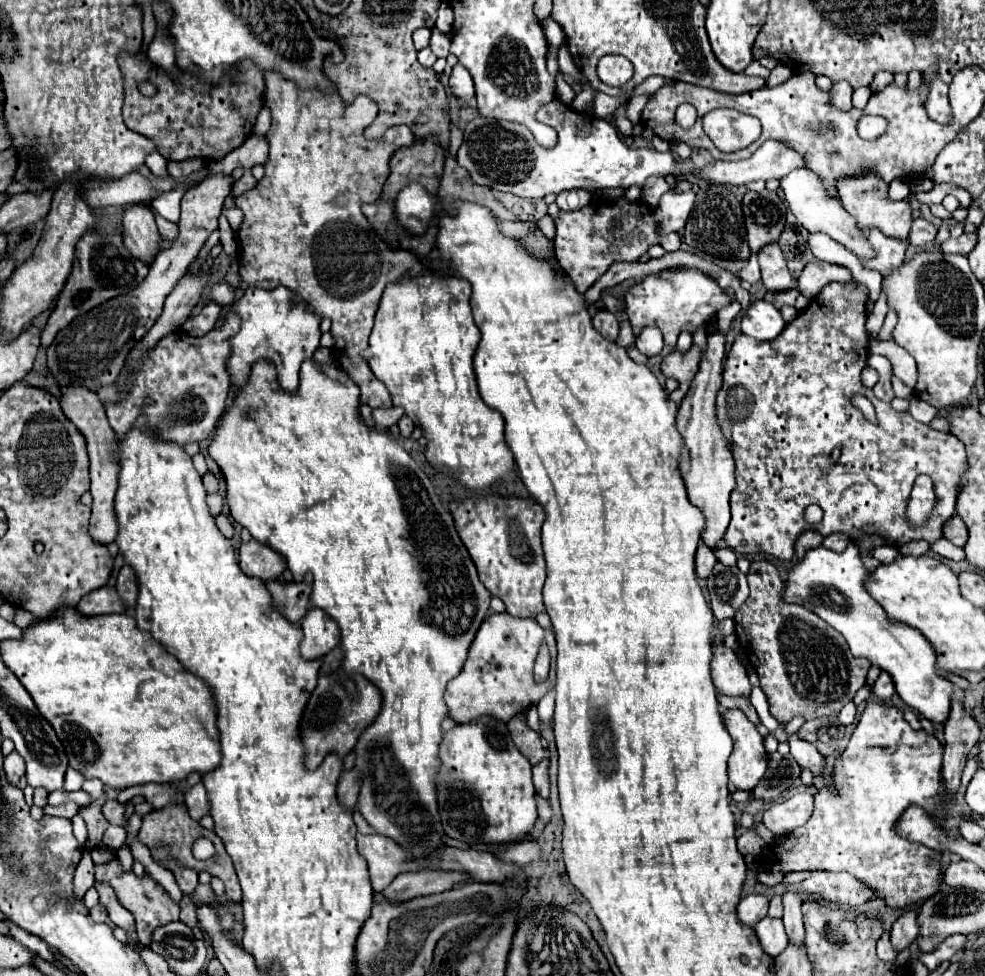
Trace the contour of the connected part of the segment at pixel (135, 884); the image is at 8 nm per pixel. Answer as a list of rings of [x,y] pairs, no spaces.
[[[111,859],[109,863],[95,865],[95,883],[107,883],[113,887],[119,903],[133,913],[137,923],[137,933],[143,945],[151,945],[151,935],[157,927],[167,925],[171,921],[179,921],[179,905],[171,901],[167,891],[159,883],[155,883],[149,875],[139,879],[133,871],[123,871],[123,867],[119,865],[119,859]]]

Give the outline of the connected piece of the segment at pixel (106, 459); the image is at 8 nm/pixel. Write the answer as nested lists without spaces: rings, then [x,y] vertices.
[[[63,387],[61,389],[61,409],[67,415],[67,419],[71,419],[77,429],[85,435],[87,439],[87,449],[89,449],[89,459],[91,459],[91,495],[93,495],[93,513],[91,513],[91,525],[89,525],[89,533],[95,541],[107,545],[111,541],[115,541],[117,537],[117,517],[115,517],[115,509],[113,509],[113,501],[115,501],[115,493],[119,487],[119,461],[117,461],[117,437],[113,433],[113,429],[109,427],[105,409],[97,397],[95,391],[85,389],[85,387]]]

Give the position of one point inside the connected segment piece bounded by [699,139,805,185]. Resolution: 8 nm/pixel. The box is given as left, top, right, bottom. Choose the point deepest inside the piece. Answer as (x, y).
(773, 160)

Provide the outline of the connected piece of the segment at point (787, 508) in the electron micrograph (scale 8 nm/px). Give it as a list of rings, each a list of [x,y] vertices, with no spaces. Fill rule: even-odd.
[[[853,279],[853,283],[831,283],[831,285],[827,285],[827,287],[825,287],[825,289],[823,289],[823,291],[821,291],[821,293],[819,293],[819,295],[817,295],[817,297],[815,297],[815,299],[813,299],[813,301],[811,301],[811,303],[809,303],[809,305],[807,305],[807,309],[805,309],[805,311],[801,311],[801,313],[799,313],[799,315],[797,315],[797,317],[795,317],[795,319],[793,319],[793,321],[791,321],[791,323],[787,323],[787,325],[785,325],[785,329],[783,329],[783,331],[781,331],[781,333],[779,333],[779,335],[777,335],[777,337],[775,337],[775,339],[771,339],[771,341],[759,341],[759,339],[753,339],[753,337],[749,337],[749,335],[743,335],[743,333],[741,333],[741,335],[739,335],[739,337],[737,337],[737,339],[735,339],[735,343],[733,343],[733,347],[731,347],[731,351],[729,351],[729,359],[727,359],[727,379],[726,379],[726,374],[725,374],[725,377],[724,377],[724,374],[723,374],[723,382],[724,382],[724,378],[725,378],[725,380],[726,380],[726,381],[725,381],[725,413],[719,413],[719,417],[721,417],[721,421],[719,421],[719,425],[721,425],[721,429],[723,429],[723,431],[725,431],[725,437],[727,437],[727,439],[729,439],[729,443],[731,443],[731,449],[733,449],[733,457],[735,457],[735,481],[737,481],[737,485],[735,485],[735,489],[733,489],[733,493],[731,493],[731,523],[729,523],[729,527],[727,527],[727,533],[725,533],[725,537],[723,537],[723,539],[725,539],[725,543],[727,543],[727,547],[731,547],[731,549],[733,549],[733,551],[737,551],[737,553],[739,553],[739,555],[751,555],[751,553],[759,553],[759,551],[763,551],[763,553],[769,553],[769,555],[773,555],[773,557],[777,557],[777,559],[781,559],[781,561],[791,561],[791,559],[793,559],[793,545],[795,545],[795,539],[797,539],[797,537],[799,537],[799,533],[803,533],[803,531],[805,531],[805,525],[807,525],[807,529],[815,529],[815,531],[819,531],[819,533],[821,533],[821,535],[823,535],[823,537],[827,537],[827,535],[831,535],[831,533],[837,533],[837,531],[841,531],[841,533],[845,533],[845,535],[847,535],[847,537],[849,537],[849,539],[853,539],[853,541],[857,541],[857,543],[859,543],[859,549],[861,549],[861,553],[863,553],[863,555],[867,555],[867,553],[869,553],[869,549],[873,549],[873,547],[877,547],[877,545],[891,545],[891,547],[901,547],[901,545],[905,545],[905,543],[909,543],[909,541],[919,541],[919,539],[925,539],[925,541],[927,541],[927,543],[933,543],[933,541],[937,541],[937,539],[941,539],[941,525],[943,525],[943,521],[947,521],[947,519],[951,519],[951,517],[953,517],[953,513],[955,513],[955,501],[957,501],[957,493],[959,493],[959,479],[961,479],[961,475],[963,475],[963,473],[965,473],[965,469],[967,469],[967,463],[965,463],[965,461],[967,461],[967,459],[965,459],[965,447],[963,447],[963,443],[961,443],[961,441],[959,441],[959,439],[957,439],[957,437],[955,437],[955,435],[951,435],[951,433],[943,433],[943,431],[935,431],[935,429],[931,429],[931,427],[929,427],[929,425],[925,425],[925,423],[919,423],[919,421],[915,421],[915,419],[913,419],[913,417],[911,417],[911,415],[909,415],[909,413],[899,413],[899,411],[895,411],[895,409],[893,409],[893,407],[891,407],[891,405],[889,405],[889,403],[883,403],[883,401],[879,401],[879,399],[877,399],[877,397],[875,397],[875,395],[873,395],[873,391],[871,391],[871,389],[867,389],[867,387],[863,387],[863,383],[861,383],[861,371],[863,371],[863,369],[865,369],[865,367],[867,367],[867,353],[869,353],[869,335],[867,335],[867,329],[865,329],[865,321],[867,321],[867,311],[865,311],[865,303],[867,303],[867,299],[869,299],[869,289],[867,289],[867,287],[865,287],[865,285],[861,285],[861,283],[857,283],[857,281],[855,281],[855,279]],[[745,389],[747,389],[747,393],[749,393],[749,409],[747,409],[747,417],[745,417],[745,415],[743,415],[743,403],[741,403],[741,397],[743,397],[743,393],[745,393]],[[855,395],[863,395],[863,397],[867,397],[867,399],[869,399],[869,401],[871,401],[871,403],[873,403],[873,407],[875,407],[875,413],[877,413],[877,421],[875,421],[875,423],[871,423],[871,421],[867,421],[867,419],[865,419],[865,417],[863,417],[863,413],[861,413],[861,411],[859,411],[859,409],[857,409],[857,407],[855,407],[855,405],[853,405],[853,403],[851,403],[851,399],[853,399],[853,397],[855,397]],[[837,445],[841,445],[841,449],[843,449],[843,451],[841,451],[841,457],[839,457],[839,459],[837,459],[837,461],[833,461],[833,459],[831,459],[831,451],[833,451],[833,449],[835,449],[835,447],[837,447]],[[917,475],[929,475],[929,477],[931,477],[931,479],[933,479],[933,489],[935,489],[935,507],[933,507],[933,511],[931,511],[931,515],[929,515],[929,521],[927,521],[927,523],[925,523],[925,525],[921,525],[921,527],[915,527],[915,525],[911,525],[911,523],[909,523],[909,521],[907,521],[907,517],[905,517],[905,511],[907,511],[907,503],[909,503],[909,495],[911,495],[911,489],[913,489],[913,485],[915,485],[915,479],[917,479]],[[809,505],[819,505],[819,507],[821,507],[821,509],[823,509],[823,519],[821,519],[821,521],[819,521],[819,523],[817,523],[817,525],[809,525],[809,523],[805,523],[805,509],[807,509],[807,507],[809,507]]]

